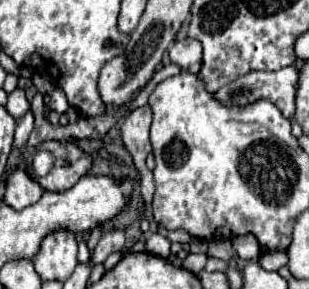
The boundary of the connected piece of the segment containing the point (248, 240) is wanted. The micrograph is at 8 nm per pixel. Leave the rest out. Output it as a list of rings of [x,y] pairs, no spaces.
[[[252,234],[236,236],[236,238],[232,240],[232,246],[234,246],[236,254],[238,254],[240,258],[244,258],[244,260],[256,260],[256,258],[260,256],[260,252],[262,252],[256,236],[252,236]]]

